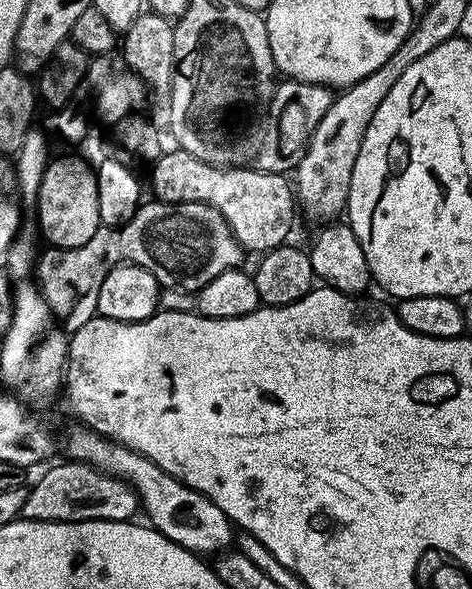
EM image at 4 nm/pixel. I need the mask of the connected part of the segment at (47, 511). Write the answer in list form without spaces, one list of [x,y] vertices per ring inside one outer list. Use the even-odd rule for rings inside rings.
[[[65,461],[50,467],[26,492],[21,518],[32,521],[79,523],[80,521],[130,521],[139,514],[138,495],[123,479],[105,475],[87,463]]]

